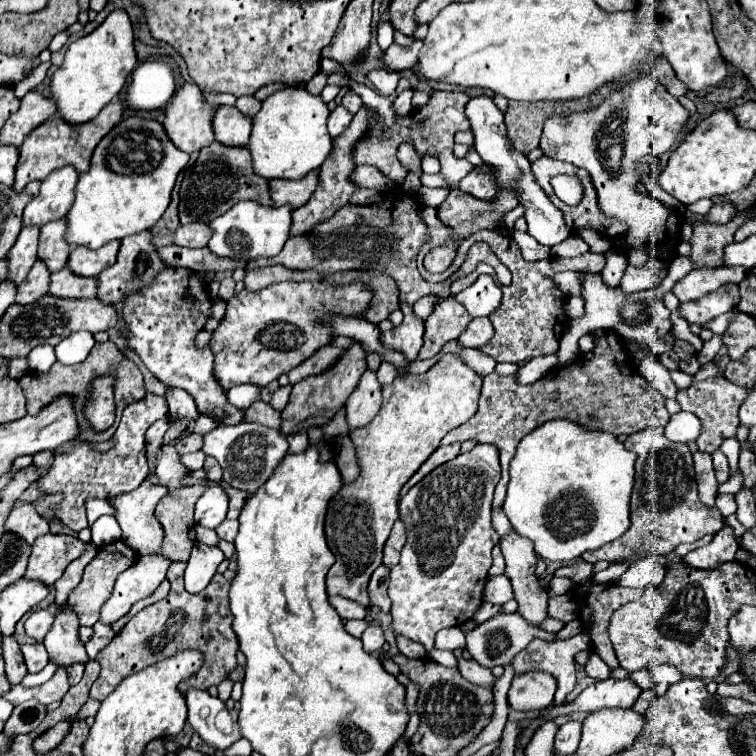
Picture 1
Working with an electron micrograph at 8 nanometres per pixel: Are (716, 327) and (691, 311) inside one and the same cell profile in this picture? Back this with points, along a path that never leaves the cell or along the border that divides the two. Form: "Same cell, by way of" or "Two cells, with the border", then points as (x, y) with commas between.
Two cells, with the border (703, 326), (709, 324), (714, 318), (737, 307)

